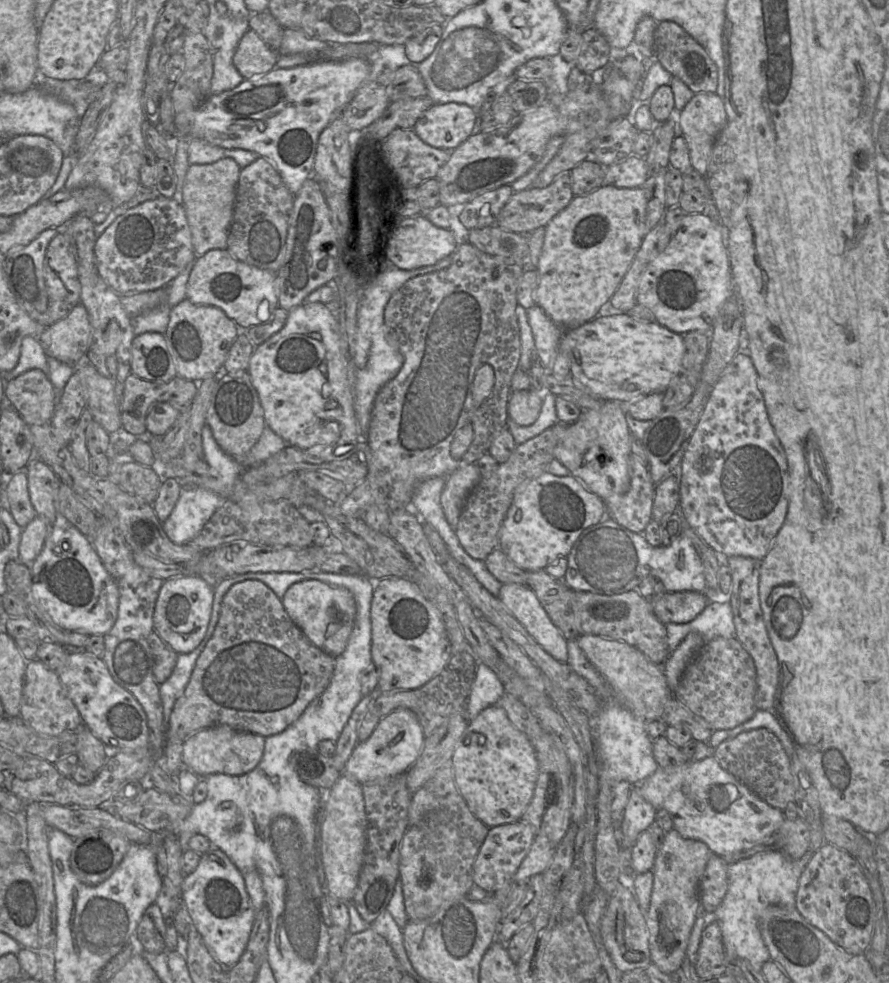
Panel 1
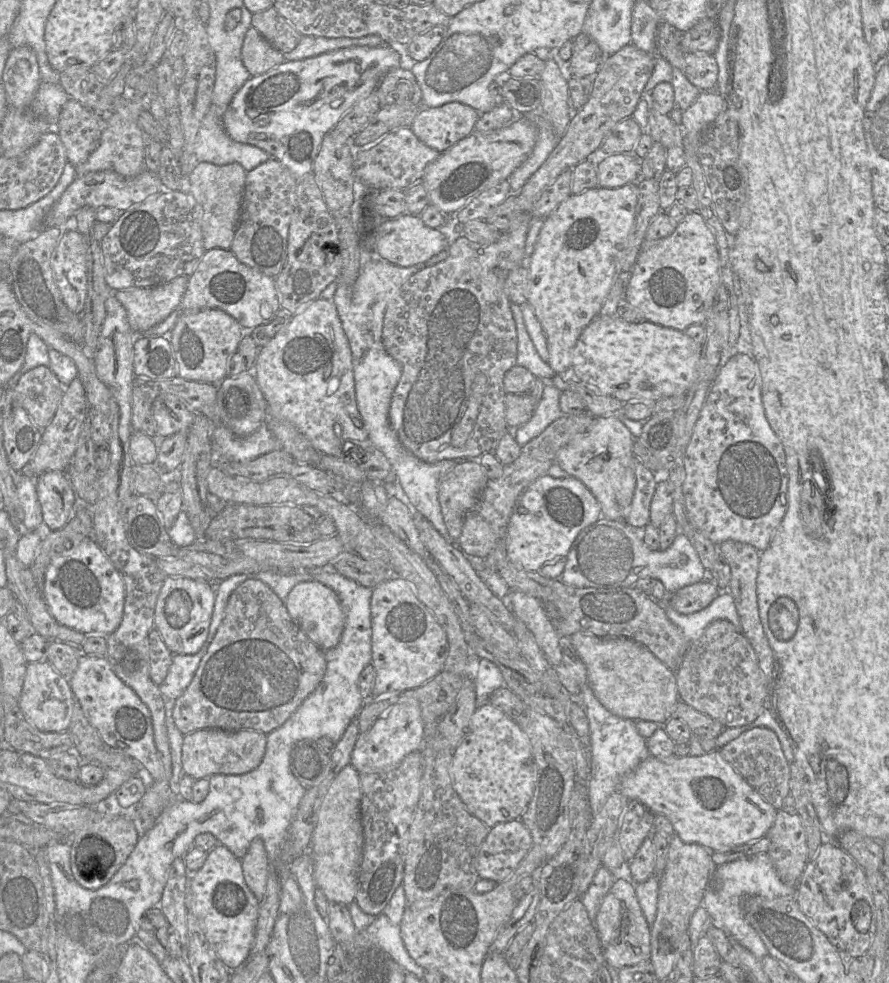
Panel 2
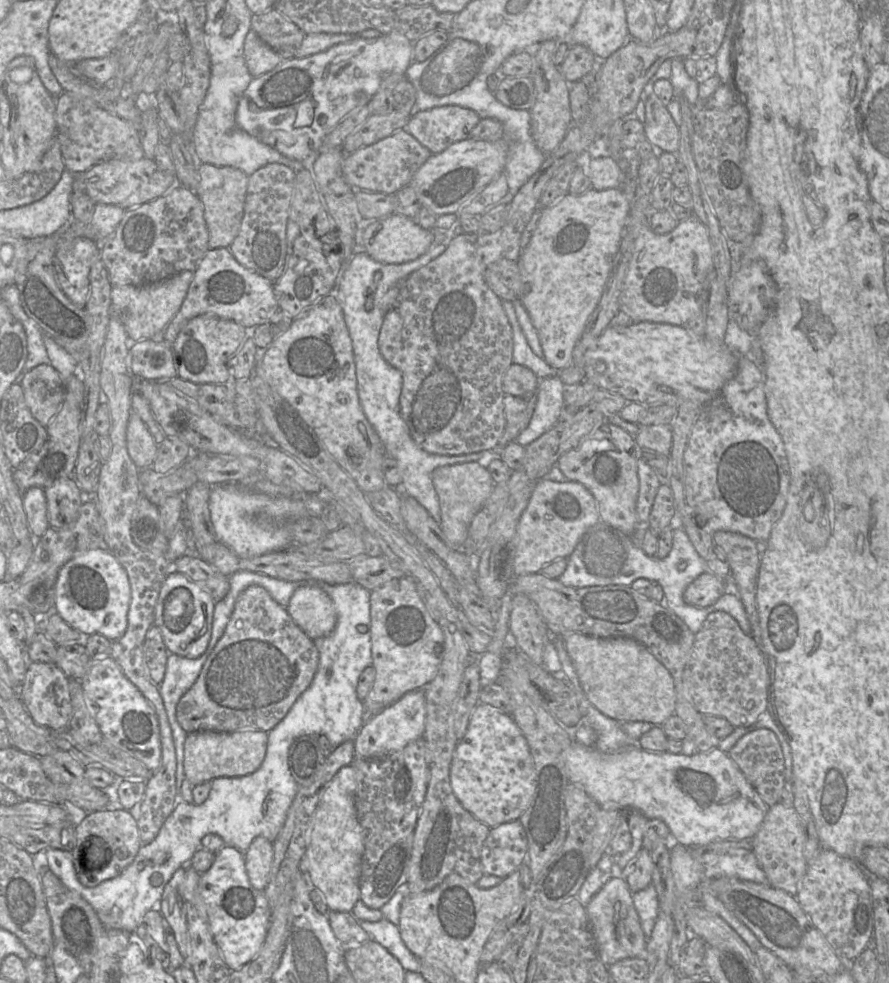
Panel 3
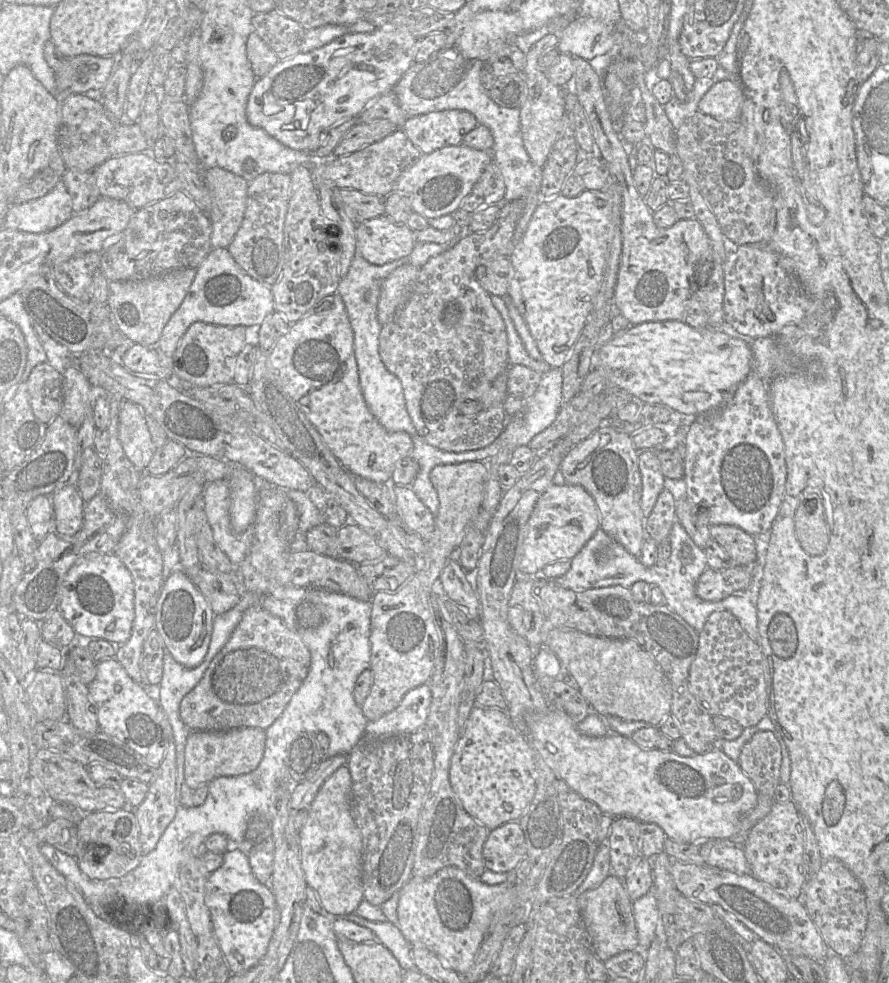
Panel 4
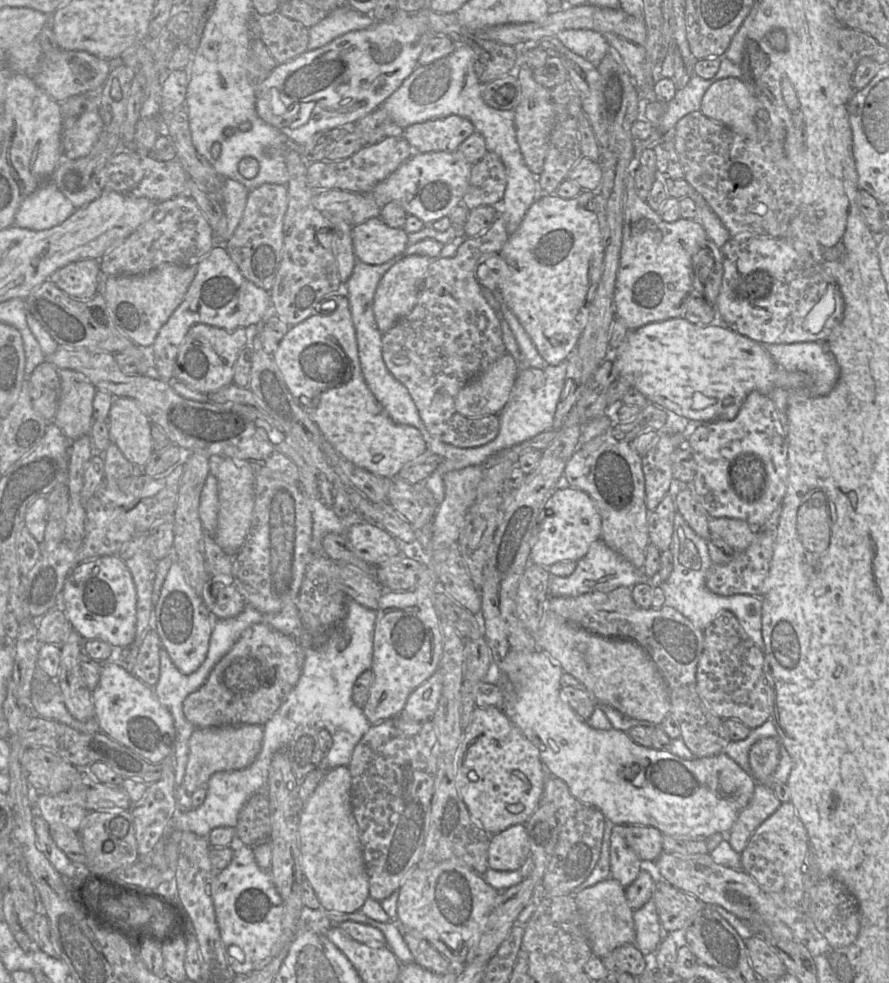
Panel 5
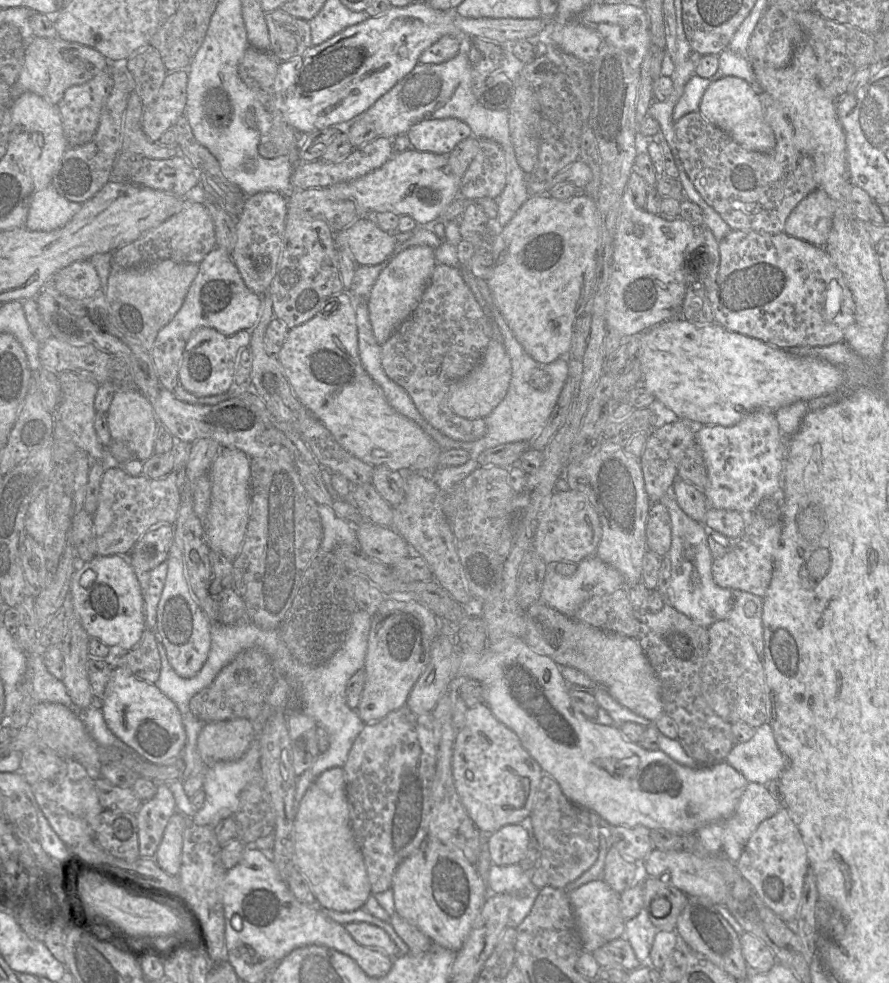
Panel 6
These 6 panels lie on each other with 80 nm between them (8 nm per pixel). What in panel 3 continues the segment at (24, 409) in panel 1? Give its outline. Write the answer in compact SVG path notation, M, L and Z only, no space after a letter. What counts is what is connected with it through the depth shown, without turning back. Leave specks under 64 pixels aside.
M39 364L20 382L32 416L44 427L52 421L65 400L65 381L51 364Z

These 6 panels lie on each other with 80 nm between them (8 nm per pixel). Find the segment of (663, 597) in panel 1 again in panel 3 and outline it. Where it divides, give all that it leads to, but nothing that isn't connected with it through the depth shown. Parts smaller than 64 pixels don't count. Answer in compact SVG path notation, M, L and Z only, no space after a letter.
M706 570L687 586L683 593L683 601L700 608L713 605L725 594L724 580Z

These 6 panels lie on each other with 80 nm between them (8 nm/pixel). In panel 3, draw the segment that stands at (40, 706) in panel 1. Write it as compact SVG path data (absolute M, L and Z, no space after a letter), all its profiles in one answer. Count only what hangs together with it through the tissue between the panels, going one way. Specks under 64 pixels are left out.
M29 662L19 698L33 721L52 731L68 728L72 717L69 678L55 663Z

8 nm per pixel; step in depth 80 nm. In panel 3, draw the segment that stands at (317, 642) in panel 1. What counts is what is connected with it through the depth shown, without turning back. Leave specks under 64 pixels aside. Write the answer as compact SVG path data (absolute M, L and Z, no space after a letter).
M319 587L298 588L286 610L293 621L313 641L329 635L336 626L334 604L328 594Z

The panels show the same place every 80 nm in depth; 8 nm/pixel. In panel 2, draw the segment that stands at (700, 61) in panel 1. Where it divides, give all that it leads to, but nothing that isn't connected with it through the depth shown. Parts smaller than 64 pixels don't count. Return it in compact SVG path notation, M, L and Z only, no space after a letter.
M661 20L656 30L655 54L678 68L700 90L716 90L718 65L713 54L688 52L681 46L680 31Z

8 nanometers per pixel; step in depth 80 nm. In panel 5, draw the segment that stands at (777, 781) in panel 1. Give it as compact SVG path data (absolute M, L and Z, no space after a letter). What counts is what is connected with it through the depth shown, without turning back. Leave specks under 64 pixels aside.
M764 737L757 740L749 750L748 760L755 782L768 786L768 779L780 761L780 748L776 739Z

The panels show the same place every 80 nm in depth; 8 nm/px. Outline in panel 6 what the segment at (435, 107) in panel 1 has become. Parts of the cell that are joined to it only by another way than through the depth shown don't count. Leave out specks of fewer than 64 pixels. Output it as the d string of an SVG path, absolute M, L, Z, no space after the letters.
M456 118L423 120L406 133L412 149L449 155L463 140L472 136L471 128Z

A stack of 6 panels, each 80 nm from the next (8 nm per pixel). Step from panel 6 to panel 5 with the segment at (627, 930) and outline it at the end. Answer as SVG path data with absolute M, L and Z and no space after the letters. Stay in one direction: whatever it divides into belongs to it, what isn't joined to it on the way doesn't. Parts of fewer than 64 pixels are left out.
M652 898L641 908L633 911L633 921L635 930L634 946L644 957L652 959L664 932Z

